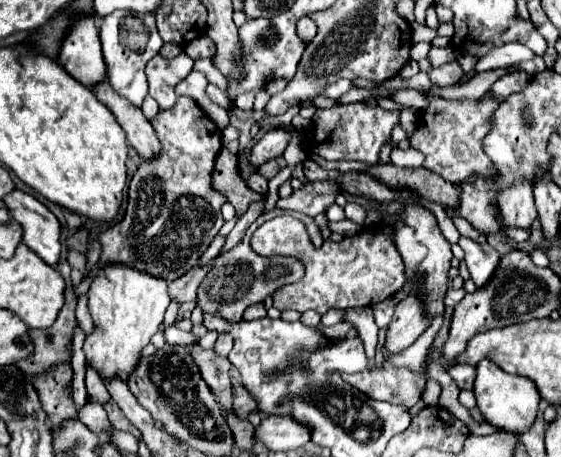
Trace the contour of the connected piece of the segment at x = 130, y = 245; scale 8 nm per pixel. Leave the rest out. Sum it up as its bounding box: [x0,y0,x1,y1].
[75,97,227,295]

